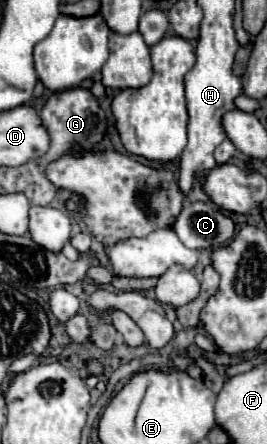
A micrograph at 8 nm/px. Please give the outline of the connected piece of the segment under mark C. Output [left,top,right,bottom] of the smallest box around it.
[172,201,234,251]

